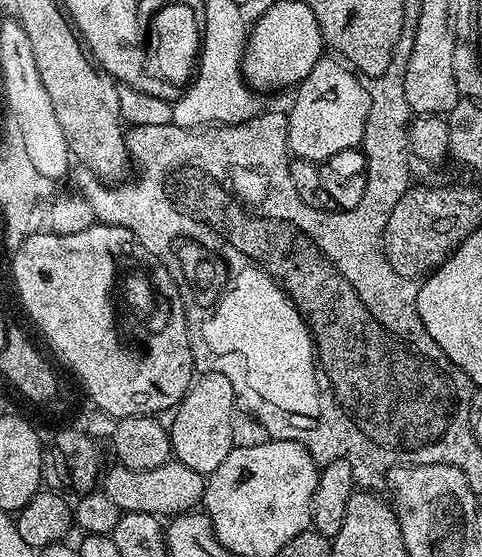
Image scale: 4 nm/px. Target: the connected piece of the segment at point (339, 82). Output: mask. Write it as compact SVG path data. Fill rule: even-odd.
M321 56L318 64L295 87L296 99L292 102L292 111L286 114L289 155L317 164L337 152L346 152L346 148L359 147L364 141L366 116L370 112L368 87L359 82L357 71L335 57L328 57Z

